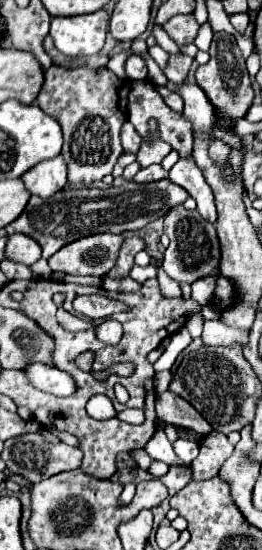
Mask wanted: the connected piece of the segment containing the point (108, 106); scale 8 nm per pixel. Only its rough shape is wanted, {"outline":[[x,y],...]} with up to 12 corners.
{"outline":[[108,68],[46,70],[38,106],[64,130],[68,182],[122,156],[132,80]]}

